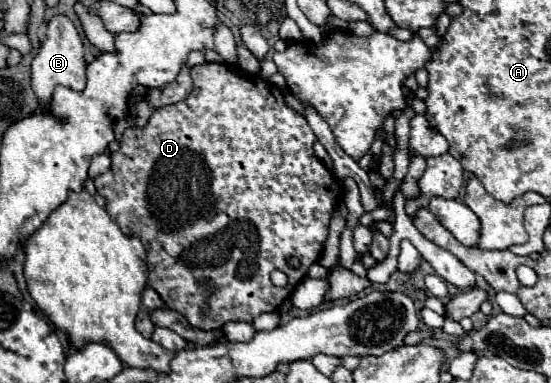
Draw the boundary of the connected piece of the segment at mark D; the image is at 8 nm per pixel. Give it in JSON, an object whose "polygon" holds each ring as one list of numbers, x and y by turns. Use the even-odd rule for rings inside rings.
{"polygon":[[207,62,203,66,193,66,191,78,193,78,193,92,185,100,155,110,143,128,127,128,123,132,121,148,111,154,111,160,113,160,111,170,97,176,95,186,97,186,97,192,105,198,105,210,117,222,117,226,125,234,137,236,143,242,143,246,147,250,147,266,149,266,147,284,161,296,161,300,165,300,165,306,169,310,183,314,191,326,209,332,213,328,221,328,227,322,253,322,259,314,277,310,279,304,293,292,293,288,307,274,309,266,321,258,321,252,323,252,323,246,325,246,325,240,329,234,331,212,333,212,333,206,335,206,337,194,339,194,339,182,323,166,323,162,315,156,315,152,313,152,315,134,311,132,307,120,303,116,295,114,285,104,283,92,275,84,271,84,269,80,263,80,255,74,249,74,235,64,225,64,225,62,219,62,219,64],[291,256,299,260,297,268,293,268,287,262],[273,270,281,270,287,274,287,278,289,278,287,286,279,288,271,282,269,276],[203,302,207,302,211,308,211,312,207,316,199,314,199,304,203,304]]}

